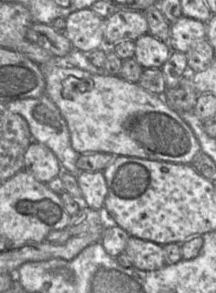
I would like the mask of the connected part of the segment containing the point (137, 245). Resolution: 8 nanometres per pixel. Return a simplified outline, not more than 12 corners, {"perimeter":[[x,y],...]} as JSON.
{"perimeter":[[130,236],[125,253],[139,270],[166,265],[163,246]]}

